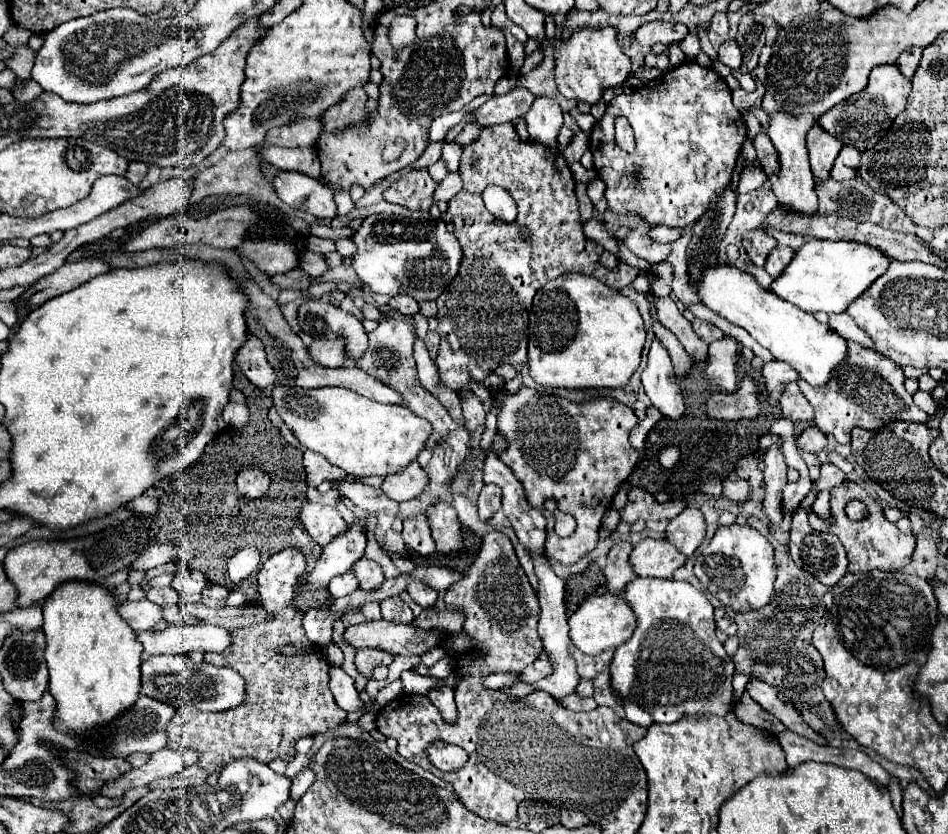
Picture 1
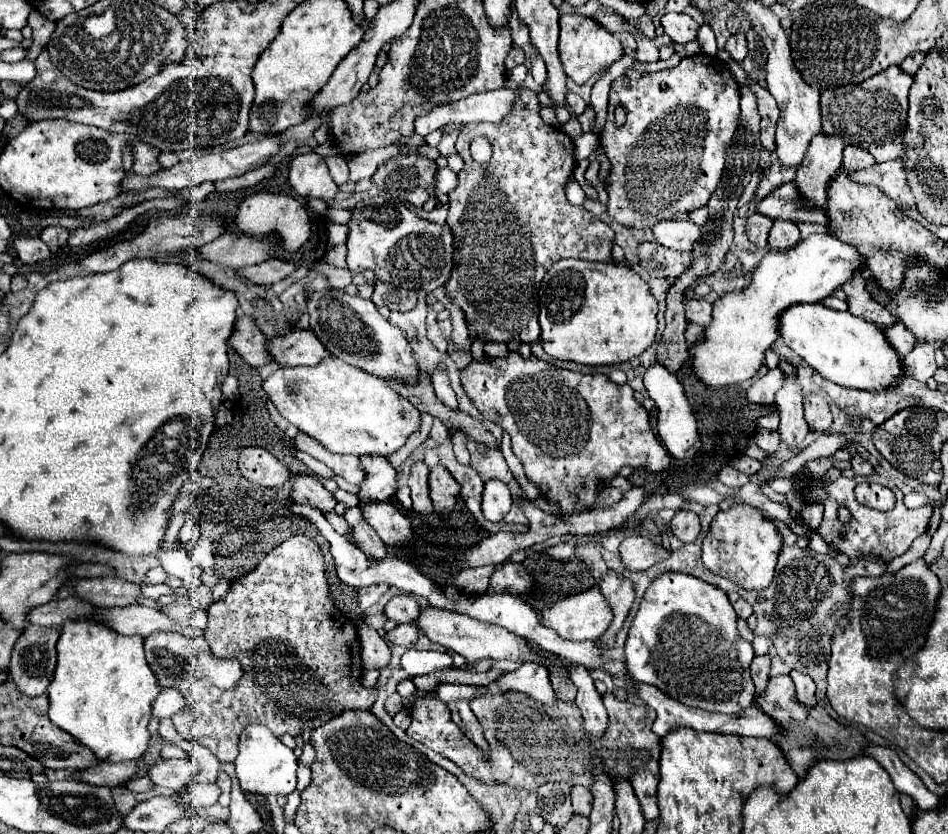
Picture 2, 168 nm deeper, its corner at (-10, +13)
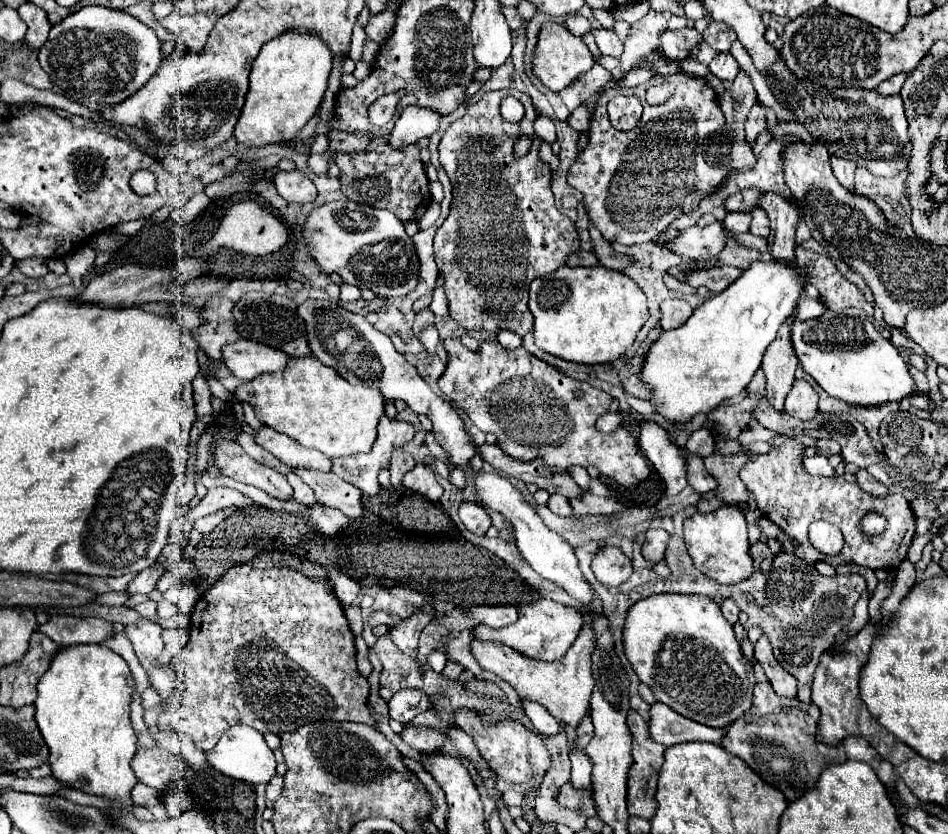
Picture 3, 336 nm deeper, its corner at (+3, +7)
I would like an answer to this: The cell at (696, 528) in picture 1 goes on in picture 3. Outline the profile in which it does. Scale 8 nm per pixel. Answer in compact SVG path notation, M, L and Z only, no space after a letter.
M649 529L647 531L647 539L641 547L643 551L643 557L651 563L659 563L665 555L665 547L667 547L667 541L669 541L669 533L663 531L663 529Z

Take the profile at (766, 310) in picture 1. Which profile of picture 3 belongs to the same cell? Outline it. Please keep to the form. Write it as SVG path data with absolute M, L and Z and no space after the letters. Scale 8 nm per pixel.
M851 307L849 311L843 313L833 313L825 311L821 317L811 319L811 321L795 321L793 325L793 347L797 351L797 357L803 365L803 369L835 399L841 399L849 405L859 405L859 407L881 407L885 403L897 403L905 397L913 397L917 393L917 385L909 373L907 361L899 355L897 347L883 337L875 325L867 319L867 313L863 309Z

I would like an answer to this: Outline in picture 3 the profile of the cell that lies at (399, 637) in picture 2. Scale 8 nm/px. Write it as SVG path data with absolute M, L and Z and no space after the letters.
M425 607L419 609L417 613L411 615L409 619L405 619L403 623L399 623L397 627L391 629L391 639L395 641L395 645L409 657L415 659L415 651L417 651L417 641L419 641L419 633L423 631L423 627L431 621L435 609L433 607Z

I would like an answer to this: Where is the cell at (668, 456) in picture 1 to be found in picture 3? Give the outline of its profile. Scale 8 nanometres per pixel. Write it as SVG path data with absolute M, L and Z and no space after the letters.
M641 423L639 445L643 455L651 461L655 471L665 483L665 495L677 495L687 487L685 479L685 457L681 449L671 443L665 429L655 423Z

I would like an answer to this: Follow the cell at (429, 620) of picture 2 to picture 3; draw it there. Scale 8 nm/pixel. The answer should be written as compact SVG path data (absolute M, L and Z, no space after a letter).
M587 621L577 641L571 645L571 649L561 659L551 661L551 663L529 659L501 643L481 643L477 639L471 641L471 651L483 669L493 671L501 679L505 679L519 693L521 699L543 705L557 721L563 721L569 727L577 729L581 719L589 715L589 699L591 699L591 689L593 689L589 653L593 651L593 633L589 631Z

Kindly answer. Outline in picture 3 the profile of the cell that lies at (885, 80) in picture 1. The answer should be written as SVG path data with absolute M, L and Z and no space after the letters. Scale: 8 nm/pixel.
M783 59L771 67L771 73L787 93L785 101L793 113L805 129L809 129L809 133L827 147L829 155L849 159L859 167L869 167L869 171L881 177L895 177L907 171L911 143L907 135L907 117L899 95L883 97L875 89L825 89L793 75Z

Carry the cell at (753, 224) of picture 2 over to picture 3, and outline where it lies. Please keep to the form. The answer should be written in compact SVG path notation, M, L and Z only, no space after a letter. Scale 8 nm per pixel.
M727 213L723 219L725 231L731 233L747 233L751 223L751 213Z

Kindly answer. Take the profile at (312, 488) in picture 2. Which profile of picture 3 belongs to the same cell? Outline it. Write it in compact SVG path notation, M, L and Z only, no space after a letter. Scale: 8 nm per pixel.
M221 439L213 451L213 461L219 467L221 475L227 475L235 481L259 487L277 499L293 497L293 489L287 483L287 479L281 473L277 473L275 469L269 469L269 467L253 461L241 449L241 445L237 441Z

